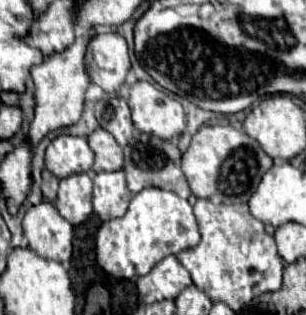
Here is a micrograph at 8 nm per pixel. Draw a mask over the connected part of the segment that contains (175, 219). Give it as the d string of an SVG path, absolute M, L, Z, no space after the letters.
M146 187L136 193L124 217L102 223L96 233L96 261L116 279L134 279L148 273L158 261L176 255L200 241L200 231L186 199L172 191Z

